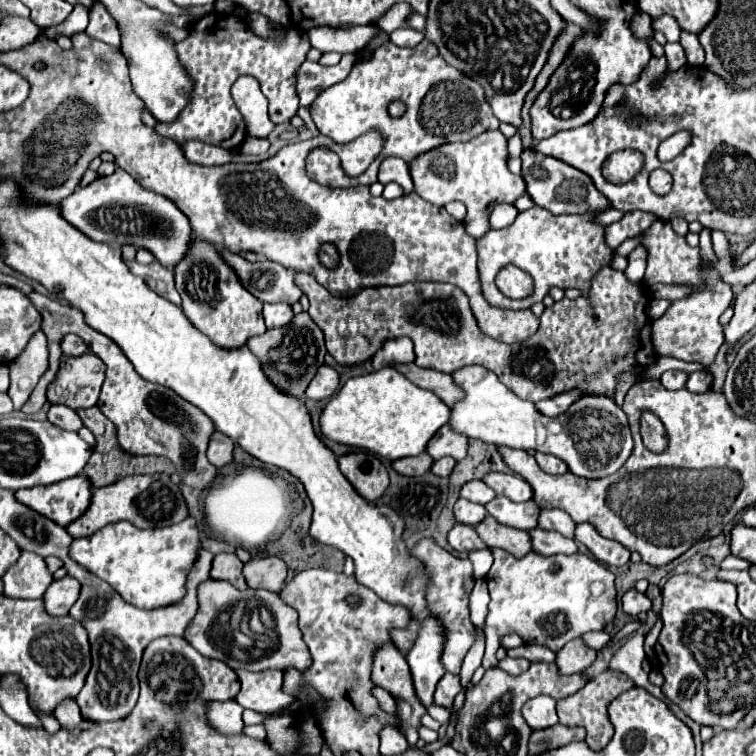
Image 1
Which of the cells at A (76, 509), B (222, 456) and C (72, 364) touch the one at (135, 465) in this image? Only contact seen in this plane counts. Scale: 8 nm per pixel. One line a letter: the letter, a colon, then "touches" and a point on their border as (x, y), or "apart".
A: touches (88, 479)
B: apart
C: touches (86, 407)

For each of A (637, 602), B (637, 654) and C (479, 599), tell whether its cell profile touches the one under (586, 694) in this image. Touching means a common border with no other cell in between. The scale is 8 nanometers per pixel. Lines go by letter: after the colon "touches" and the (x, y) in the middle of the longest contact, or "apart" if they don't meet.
A: apart
B: touches (624, 675)
C: apart

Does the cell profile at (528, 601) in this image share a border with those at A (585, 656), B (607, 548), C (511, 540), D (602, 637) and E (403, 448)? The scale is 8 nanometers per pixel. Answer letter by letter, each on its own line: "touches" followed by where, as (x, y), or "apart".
A: touches (568, 642)
B: touches (598, 560)
C: touches (511, 553)
D: touches (593, 631)
E: apart

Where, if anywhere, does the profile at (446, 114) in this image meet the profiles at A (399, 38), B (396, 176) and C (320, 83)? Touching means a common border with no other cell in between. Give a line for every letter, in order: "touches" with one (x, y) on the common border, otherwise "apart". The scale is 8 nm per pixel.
A: touches (404, 46)
B: touches (385, 159)
C: touches (333, 84)

